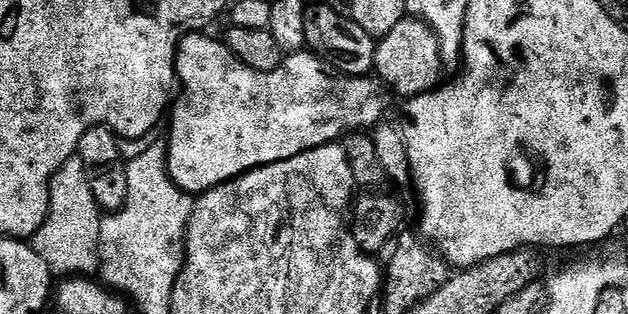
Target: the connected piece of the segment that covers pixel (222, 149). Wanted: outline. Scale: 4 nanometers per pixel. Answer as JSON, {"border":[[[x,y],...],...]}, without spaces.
{"border":[[[189,32],[185,34],[176,53],[178,97],[175,99],[174,105],[170,110],[172,127],[167,127],[166,130],[168,171],[176,186],[180,190],[187,192],[187,194],[193,196],[202,195],[208,190],[212,190],[215,186],[220,186],[223,182],[229,182],[231,178],[238,177],[239,174],[245,174],[259,166],[269,166],[275,162],[290,160],[290,156],[298,156],[302,152],[313,150],[319,146],[339,143],[347,135],[360,131],[371,131],[385,121],[384,113],[388,110],[388,98],[390,99],[390,94],[384,83],[375,77],[351,78],[349,74],[341,74],[339,70],[335,70],[333,66],[329,66],[327,62],[322,61],[318,55],[311,52],[289,53],[274,72],[258,72],[254,68],[242,64],[242,60],[238,60],[238,56],[234,56],[234,52],[230,52],[230,48],[221,39],[219,42],[216,38],[207,38],[208,36],[204,32]]]}

